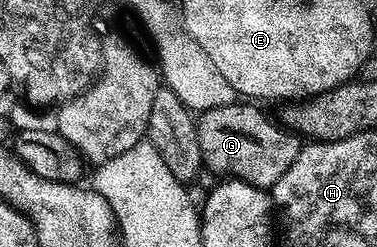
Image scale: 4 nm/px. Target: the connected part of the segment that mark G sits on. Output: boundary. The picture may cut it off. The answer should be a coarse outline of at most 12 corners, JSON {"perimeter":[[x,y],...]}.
{"perimeter":[[254,106],[204,110],[202,166],[273,188],[300,142]]}

